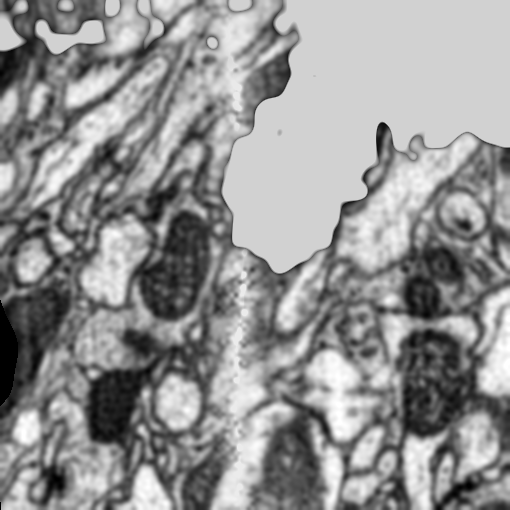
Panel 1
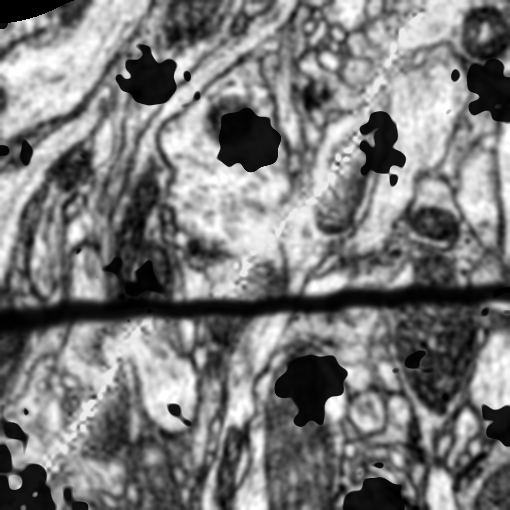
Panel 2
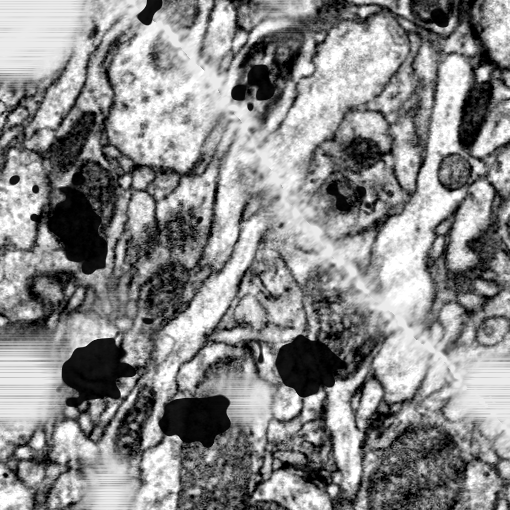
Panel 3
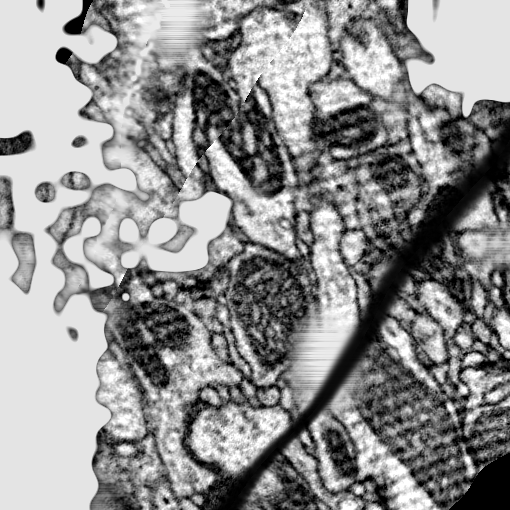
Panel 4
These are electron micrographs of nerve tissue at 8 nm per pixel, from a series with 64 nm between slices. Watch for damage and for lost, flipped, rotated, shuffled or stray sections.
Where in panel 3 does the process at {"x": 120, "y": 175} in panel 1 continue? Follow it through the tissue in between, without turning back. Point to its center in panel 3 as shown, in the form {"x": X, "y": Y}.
{"x": 18, "y": 116}

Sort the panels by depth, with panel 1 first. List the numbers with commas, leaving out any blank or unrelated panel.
1, 3, 2, 4

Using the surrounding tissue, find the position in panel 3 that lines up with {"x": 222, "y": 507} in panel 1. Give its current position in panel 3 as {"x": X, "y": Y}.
{"x": 146, "y": 453}

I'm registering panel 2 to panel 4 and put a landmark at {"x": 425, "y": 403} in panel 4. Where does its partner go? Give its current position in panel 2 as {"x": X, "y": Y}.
{"x": 318, "y": 455}

